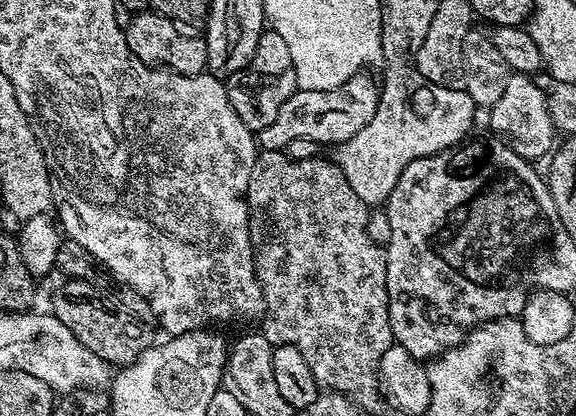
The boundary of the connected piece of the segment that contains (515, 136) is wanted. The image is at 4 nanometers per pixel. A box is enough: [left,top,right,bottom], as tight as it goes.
[488,74,556,162]

